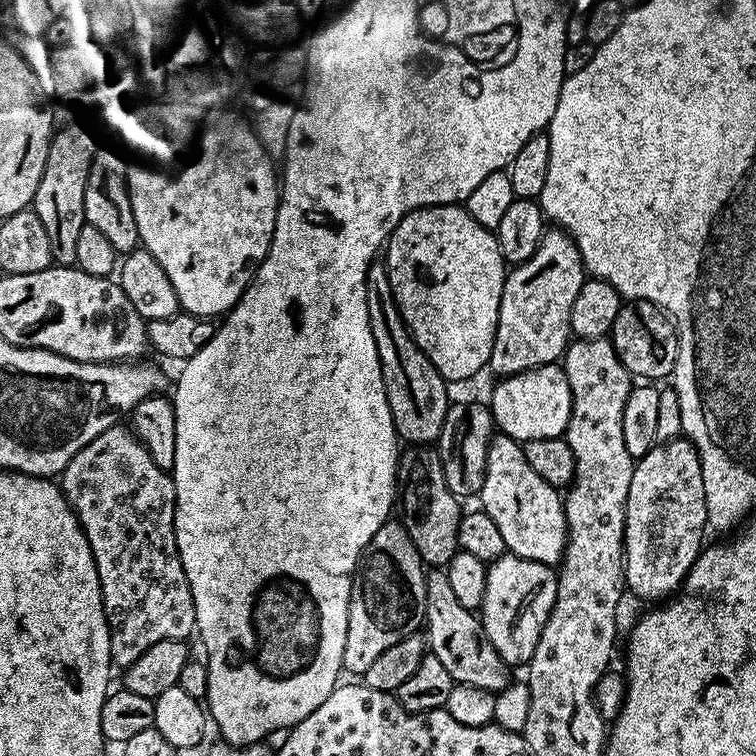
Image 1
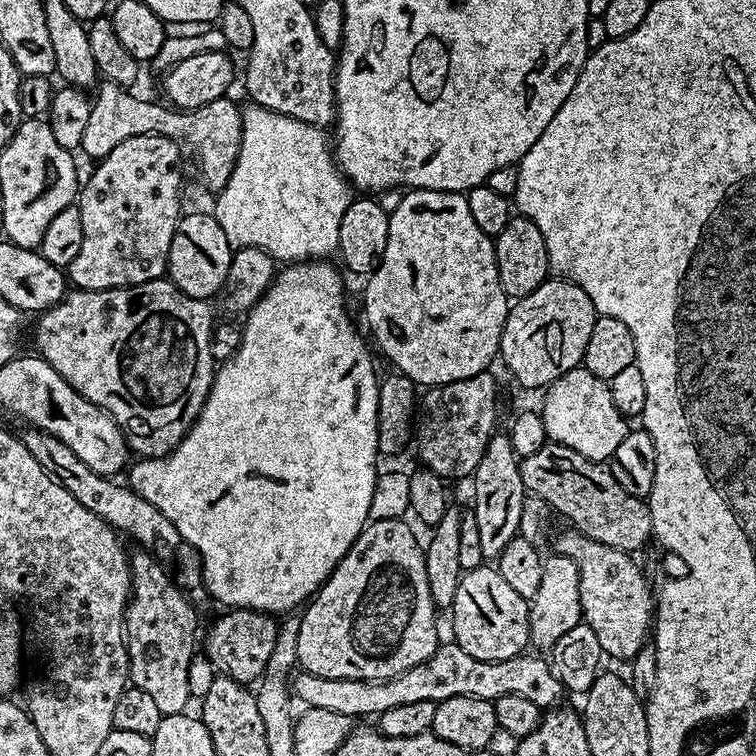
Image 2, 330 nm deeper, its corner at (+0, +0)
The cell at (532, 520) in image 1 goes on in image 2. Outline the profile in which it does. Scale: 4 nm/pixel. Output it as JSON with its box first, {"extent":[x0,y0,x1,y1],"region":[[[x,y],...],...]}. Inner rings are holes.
{"extent":[555,530,654,662],"region":[[[567,530],[556,540],[555,551],[562,556],[569,556],[578,566],[580,579],[580,614],[583,623],[594,630],[605,657],[613,656],[616,660],[629,662],[638,654],[641,647],[649,643],[650,629],[654,624],[654,592],[648,589],[648,580],[640,573],[633,557],[622,550],[614,550],[614,546],[602,546],[602,542],[594,542],[594,538],[586,538],[575,530]]]}

